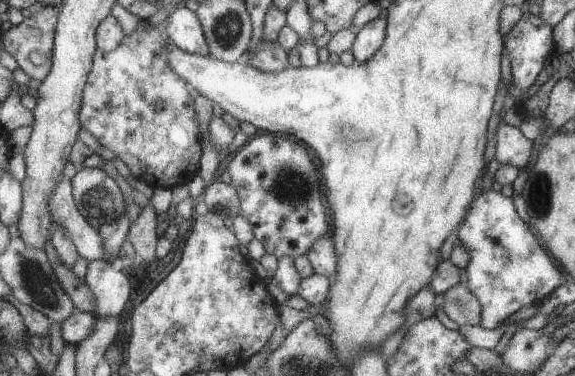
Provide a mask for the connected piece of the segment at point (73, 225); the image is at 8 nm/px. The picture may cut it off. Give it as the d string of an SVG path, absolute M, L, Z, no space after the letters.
M60 179L58 188L59 194L48 199L52 221L68 231L82 258L89 262L106 260L108 254L99 229L92 227L76 206L73 179Z

